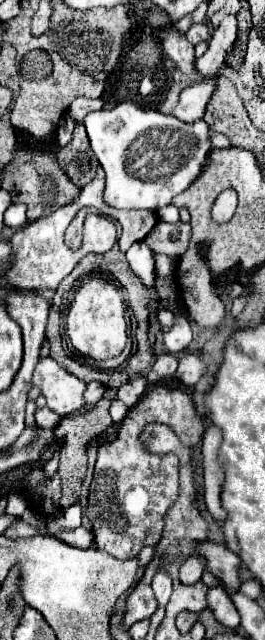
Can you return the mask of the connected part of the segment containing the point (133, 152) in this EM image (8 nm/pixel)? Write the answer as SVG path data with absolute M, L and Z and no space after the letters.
M123 102L115 108L91 112L85 116L83 126L87 130L91 150L95 152L99 164L103 166L107 174L107 186L105 186L105 202L113 208L123 208L123 210L159 210L171 202L177 194L185 192L195 178L201 174L207 156L211 152L211 142L209 142L209 126L205 120L197 122L183 122L175 116L163 114L153 108L139 108L133 102Z

